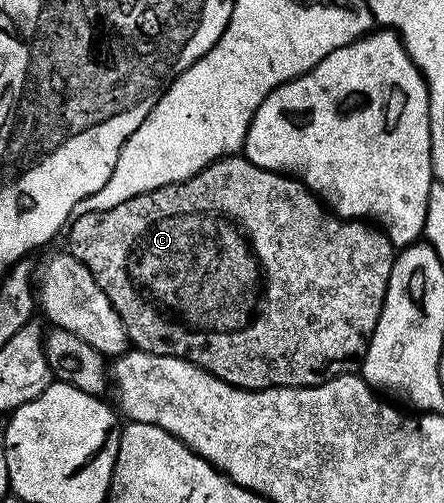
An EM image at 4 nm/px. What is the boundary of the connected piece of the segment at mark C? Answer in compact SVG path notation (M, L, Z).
M241 153L208 163L199 173L181 183L163 185L154 191L136 195L106 211L78 215L68 224L67 235L68 231L69 254L91 269L91 277L95 277L99 289L103 289L111 305L115 305L115 313L119 313L129 334L129 342L136 350L186 359L217 379L233 387L241 387L244 391L266 391L272 387L318 387L320 383L339 375L354 374L365 360L369 342L375 333L395 258L393 242L387 238L384 230L365 221L343 219L333 214L302 180L257 167Z

